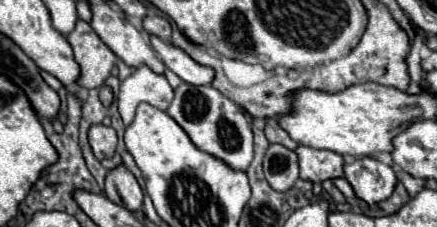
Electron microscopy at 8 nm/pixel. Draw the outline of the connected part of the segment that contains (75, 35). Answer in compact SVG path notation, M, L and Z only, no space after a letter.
M78 21L66 39L74 49L76 63L80 65L76 85L84 89L102 87L116 63L116 55L100 41L86 21Z

